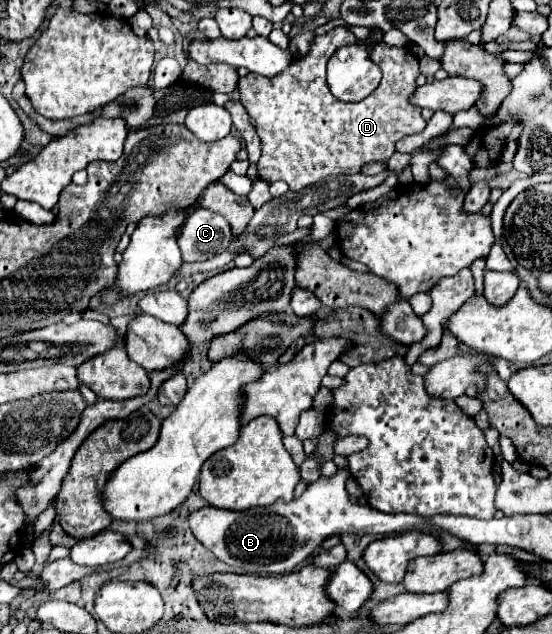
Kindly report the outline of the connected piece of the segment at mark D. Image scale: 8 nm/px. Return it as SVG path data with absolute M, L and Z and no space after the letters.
M336 26L330 32L316 36L308 54L302 58L294 58L284 72L266 78L266 76L254 76L248 74L240 78L238 90L242 96L242 104L248 112L248 116L254 120L254 126L258 130L258 136L262 140L262 156L258 160L258 176L260 180L272 184L276 180L286 180L290 190L302 190L320 178L332 176L332 174L358 174L360 168L368 162L388 162L388 158L394 154L394 144L410 134L420 132L426 126L426 120L422 118L420 110L414 110L410 104L410 96L416 90L416 78L418 78L418 58L410 54L406 48L394 48L386 46L384 42L376 44L372 48L372 60L382 70L382 82L380 86L366 98L356 104L340 102L330 94L326 82L327 62L337 48L356 42L354 34L350 34L346 28Z

